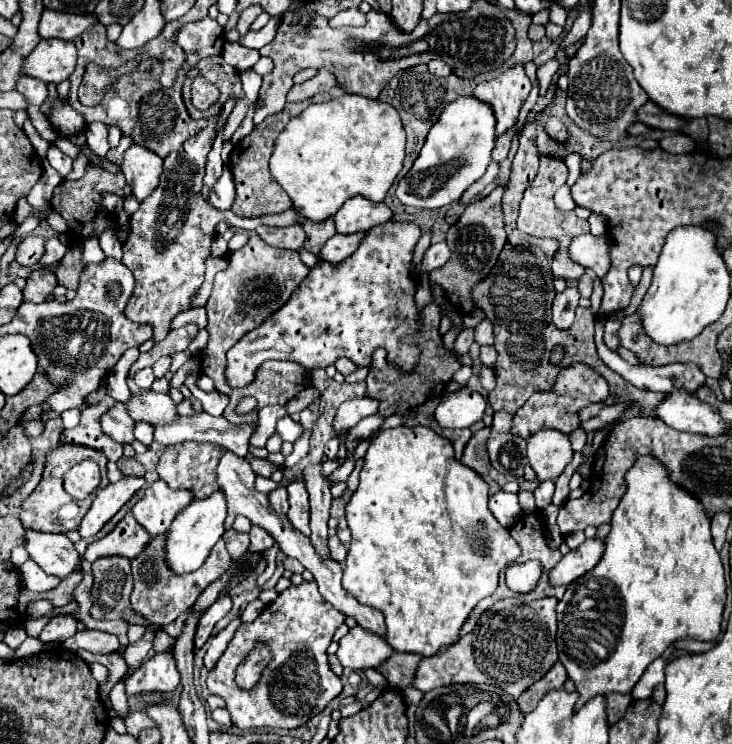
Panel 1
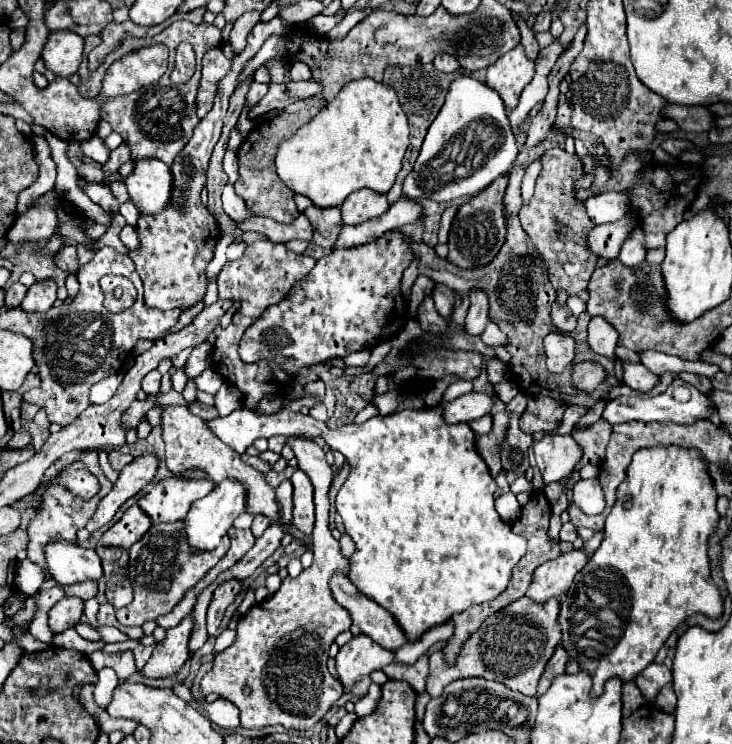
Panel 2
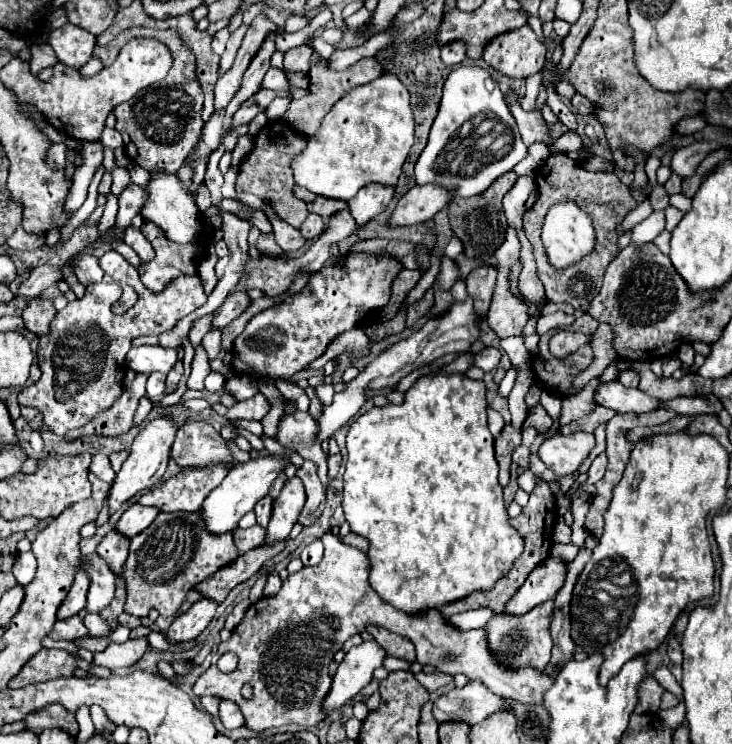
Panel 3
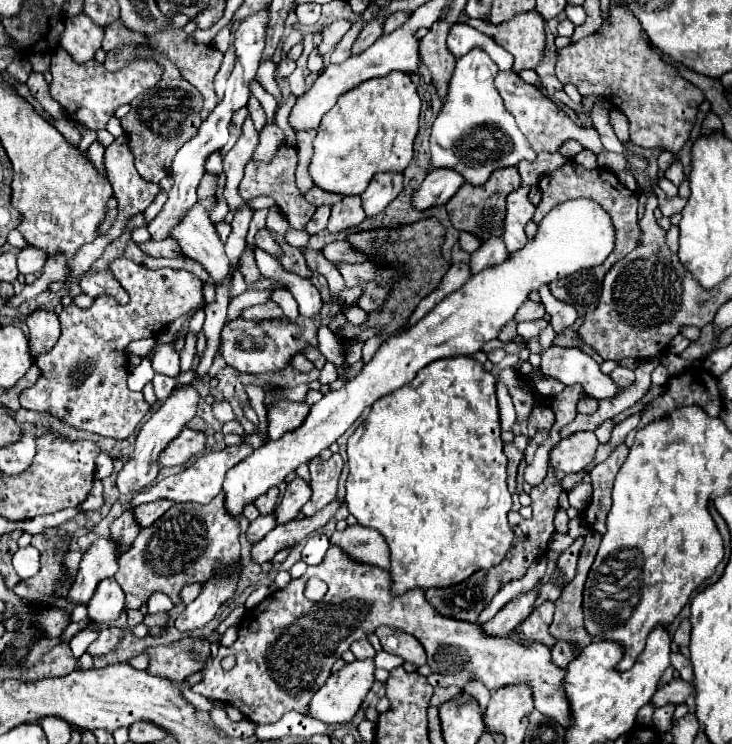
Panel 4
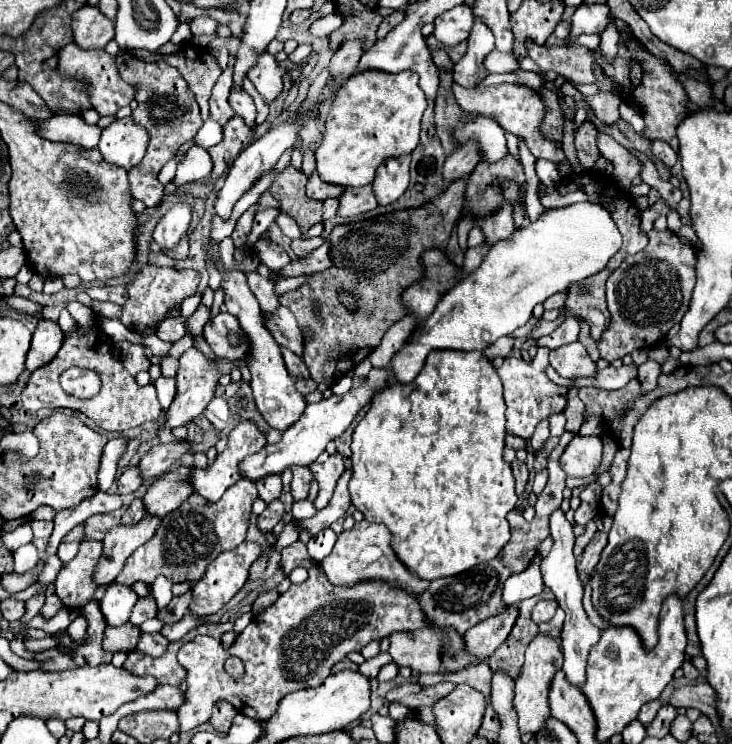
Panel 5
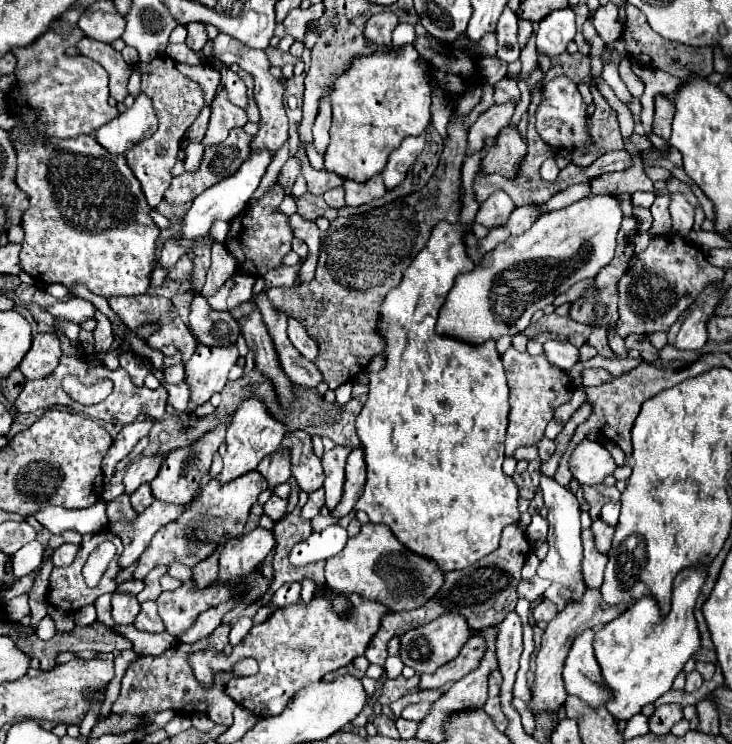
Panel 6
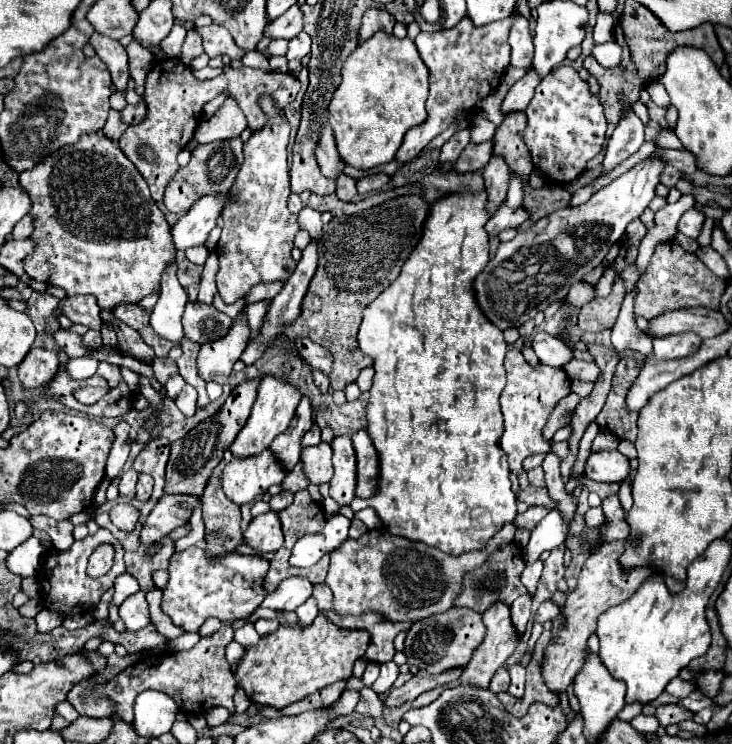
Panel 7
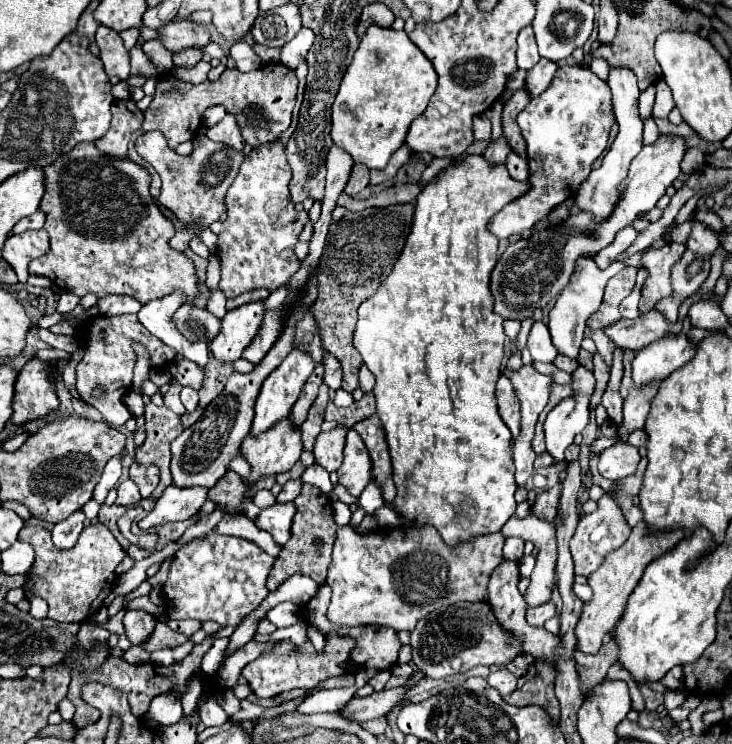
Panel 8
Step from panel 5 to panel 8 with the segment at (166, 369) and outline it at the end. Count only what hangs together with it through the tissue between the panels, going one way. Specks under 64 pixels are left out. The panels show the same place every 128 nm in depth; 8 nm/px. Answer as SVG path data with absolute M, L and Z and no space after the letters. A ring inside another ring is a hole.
M172 384L172 388L164 394L164 406L166 408L170 408L174 414L178 414L178 416L182 416L182 414L186 414L186 408L182 406L182 402L180 402L180 398L178 398L178 394L180 394L180 384Z

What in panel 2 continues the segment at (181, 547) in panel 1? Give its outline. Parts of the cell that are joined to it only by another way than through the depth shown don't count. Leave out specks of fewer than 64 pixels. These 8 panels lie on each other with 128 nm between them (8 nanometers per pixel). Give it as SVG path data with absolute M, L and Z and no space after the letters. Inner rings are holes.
M226 478L220 484L216 484L216 488L200 498L198 502L194 502L194 506L190 508L190 514L184 518L186 520L186 534L188 534L188 542L196 548L196 550L214 550L222 536L228 532L228 528L232 526L232 522L246 512L246 488L242 482Z

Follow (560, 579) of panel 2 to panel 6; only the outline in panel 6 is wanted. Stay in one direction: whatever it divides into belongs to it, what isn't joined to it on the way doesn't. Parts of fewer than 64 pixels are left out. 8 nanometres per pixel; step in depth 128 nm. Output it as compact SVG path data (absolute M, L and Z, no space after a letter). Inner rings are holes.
M476 634L474 638L470 638L470 642L466 642L466 648L462 648L462 654L458 654L458 658L454 658L452 662L448 662L446 666L438 668L434 674L422 674L420 676L420 690L426 688L440 688L446 682L456 682L460 678L464 678L466 674L470 674L474 668L478 668L478 662L484 654L484 642L482 638Z

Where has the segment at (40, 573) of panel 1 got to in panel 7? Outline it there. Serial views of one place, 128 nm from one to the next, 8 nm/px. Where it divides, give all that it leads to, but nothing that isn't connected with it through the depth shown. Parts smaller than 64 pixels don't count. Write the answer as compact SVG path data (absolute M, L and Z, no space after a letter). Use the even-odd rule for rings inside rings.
M30 536L20 546L16 546L12 552L8 552L6 564L8 564L10 572L14 572L22 578L36 576L42 568L42 556L44 556L44 550L40 546L40 540Z

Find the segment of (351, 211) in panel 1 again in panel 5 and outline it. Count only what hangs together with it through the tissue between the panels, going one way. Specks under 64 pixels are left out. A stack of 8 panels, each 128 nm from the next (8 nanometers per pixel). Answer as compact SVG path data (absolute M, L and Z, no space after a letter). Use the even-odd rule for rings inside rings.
M410 154L388 158L376 170L376 178L372 182L374 194L378 204L390 204L398 200L408 188L408 168L410 168Z

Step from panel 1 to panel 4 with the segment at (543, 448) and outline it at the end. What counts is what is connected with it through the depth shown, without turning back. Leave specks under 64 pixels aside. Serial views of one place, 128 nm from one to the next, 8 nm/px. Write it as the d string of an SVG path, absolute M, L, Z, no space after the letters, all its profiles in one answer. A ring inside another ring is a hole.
M578 432L572 434L564 440L560 440L552 452L550 452L550 464L564 472L564 474L572 474L572 472L580 472L584 470L596 454L598 448L598 438L594 432Z

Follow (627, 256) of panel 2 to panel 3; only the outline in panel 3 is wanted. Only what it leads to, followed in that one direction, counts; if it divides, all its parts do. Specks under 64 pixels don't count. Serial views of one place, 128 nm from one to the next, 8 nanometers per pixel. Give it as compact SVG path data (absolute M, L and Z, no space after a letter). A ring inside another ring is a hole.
M652 212L646 220L642 220L640 224L634 226L632 230L632 242L636 244L644 244L644 242L652 242L662 230L664 230L664 212Z

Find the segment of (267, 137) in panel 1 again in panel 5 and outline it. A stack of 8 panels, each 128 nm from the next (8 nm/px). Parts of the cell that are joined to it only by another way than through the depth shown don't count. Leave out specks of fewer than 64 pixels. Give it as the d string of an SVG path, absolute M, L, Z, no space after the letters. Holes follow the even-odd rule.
M288 166L276 176L270 192L280 200L282 212L292 216L302 232L322 222L322 202L306 196L306 174L298 172L294 166Z

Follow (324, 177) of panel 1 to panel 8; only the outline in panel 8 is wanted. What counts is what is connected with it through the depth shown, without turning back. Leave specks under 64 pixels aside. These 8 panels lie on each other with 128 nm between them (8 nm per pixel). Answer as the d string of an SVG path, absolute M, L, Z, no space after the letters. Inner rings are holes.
M370 26L360 42L360 48L354 54L352 64L348 66L336 100L332 104L332 140L336 146L346 150L354 162L366 164L368 168L384 168L390 156L404 144L408 128L414 118L418 118L426 106L430 96L434 94L438 84L438 74L434 72L432 62L424 56L424 52L408 38L408 34L396 32L392 28Z

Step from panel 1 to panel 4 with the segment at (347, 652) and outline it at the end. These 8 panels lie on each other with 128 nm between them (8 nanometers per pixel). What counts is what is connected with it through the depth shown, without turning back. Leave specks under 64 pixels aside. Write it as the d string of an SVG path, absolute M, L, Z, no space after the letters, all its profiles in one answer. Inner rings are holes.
M354 660L352 664L346 664L342 670L332 674L326 680L326 684L312 696L306 716L328 722L328 724L348 724L360 710L372 684L374 684L374 662L372 660Z

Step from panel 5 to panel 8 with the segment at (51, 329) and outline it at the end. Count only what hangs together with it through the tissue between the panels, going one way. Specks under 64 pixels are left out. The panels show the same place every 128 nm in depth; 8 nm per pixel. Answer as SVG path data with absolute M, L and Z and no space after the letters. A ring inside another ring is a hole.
M28 360L20 370L14 392L12 424L22 426L58 410L60 400L48 380L48 364L42 360Z

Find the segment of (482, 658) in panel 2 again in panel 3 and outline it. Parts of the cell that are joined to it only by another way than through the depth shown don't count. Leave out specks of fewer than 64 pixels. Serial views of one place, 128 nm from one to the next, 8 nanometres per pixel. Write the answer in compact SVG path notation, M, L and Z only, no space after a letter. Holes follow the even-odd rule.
M552 600L538 604L528 614L522 616L504 616L496 614L488 624L486 632L490 638L490 646L498 656L504 658L504 662L514 666L538 666L538 670L546 668L552 656L552 638L550 638L550 622L552 622Z

